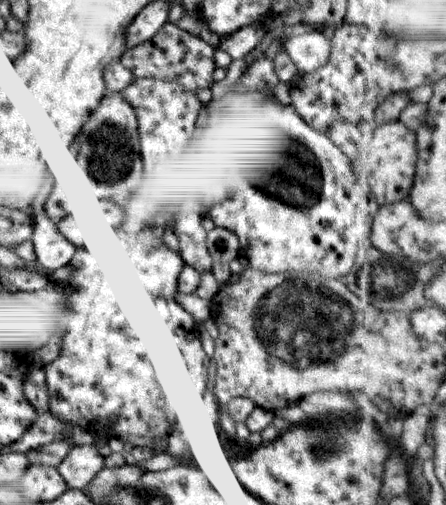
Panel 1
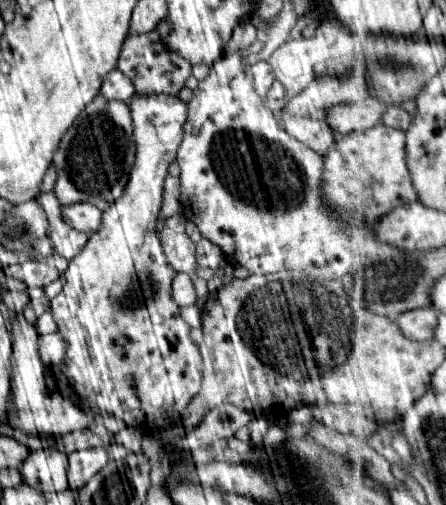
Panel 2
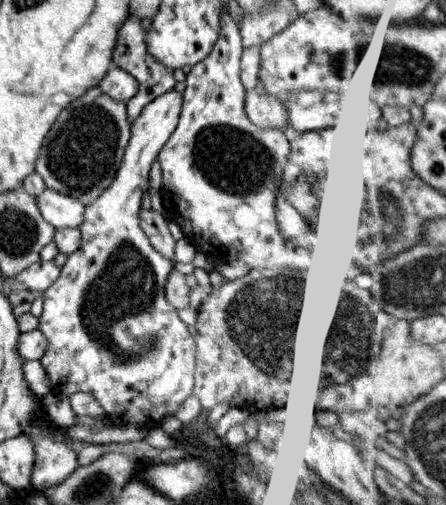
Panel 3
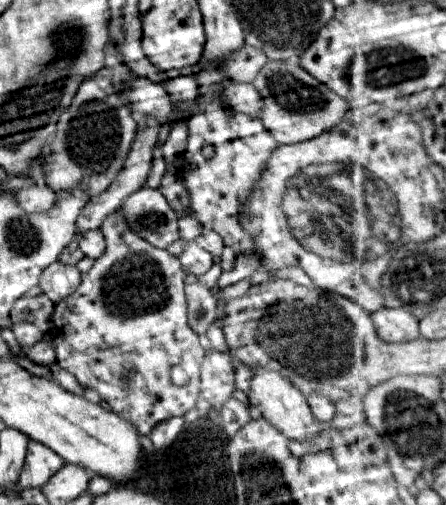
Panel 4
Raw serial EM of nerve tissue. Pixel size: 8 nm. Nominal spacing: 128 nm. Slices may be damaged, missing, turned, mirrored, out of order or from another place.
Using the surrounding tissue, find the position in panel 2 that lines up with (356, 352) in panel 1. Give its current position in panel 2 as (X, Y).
(349, 356)

